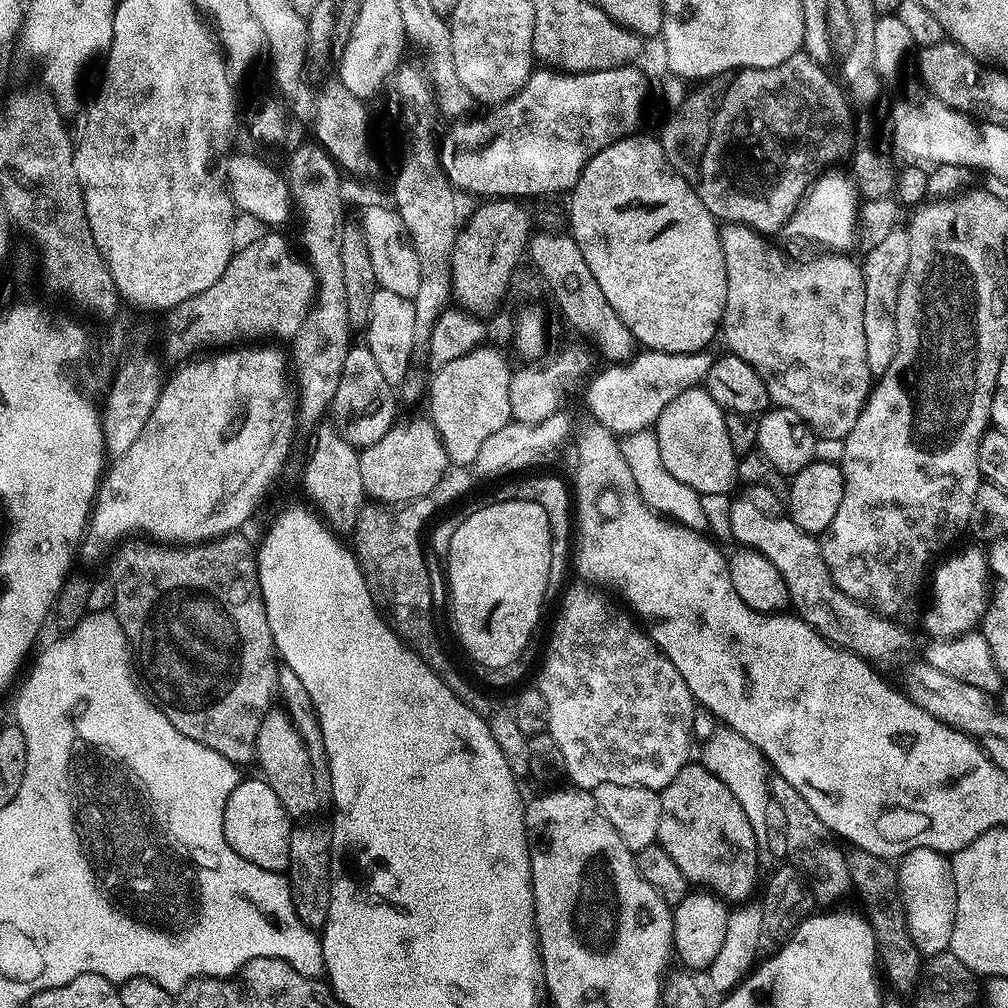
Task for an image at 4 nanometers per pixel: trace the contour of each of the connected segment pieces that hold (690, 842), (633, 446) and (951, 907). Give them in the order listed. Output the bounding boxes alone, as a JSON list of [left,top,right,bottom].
[[656,762,758,901],[619,430,708,530],[898,848,956,958]]

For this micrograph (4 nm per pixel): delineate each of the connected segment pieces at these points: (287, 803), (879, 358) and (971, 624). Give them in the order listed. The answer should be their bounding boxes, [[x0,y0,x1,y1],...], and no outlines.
[[256,710,321,816],[862,231,910,378],[924,548,990,641]]

